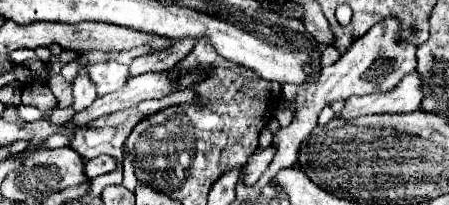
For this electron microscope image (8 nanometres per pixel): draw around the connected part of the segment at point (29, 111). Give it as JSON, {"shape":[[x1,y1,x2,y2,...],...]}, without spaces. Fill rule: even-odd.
{"shape":[[19,106,19,114,21,114,21,118,25,120,25,122,35,122,35,120,41,120,43,118,43,112,39,110,39,108,35,108,35,106]]}

